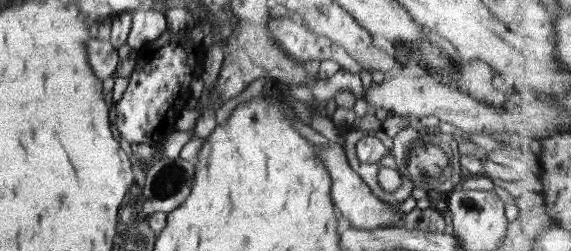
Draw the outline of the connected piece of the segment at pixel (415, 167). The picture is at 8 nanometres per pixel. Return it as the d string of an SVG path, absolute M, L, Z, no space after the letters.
M411 125L398 132L393 138L393 147L388 148L388 151L394 157L397 169L406 182L411 181L414 187L420 188L430 195L439 192L446 196L453 189L456 189L464 178L459 162L461 142L451 134L433 129L434 127L422 126L421 132L423 134L416 131Z

